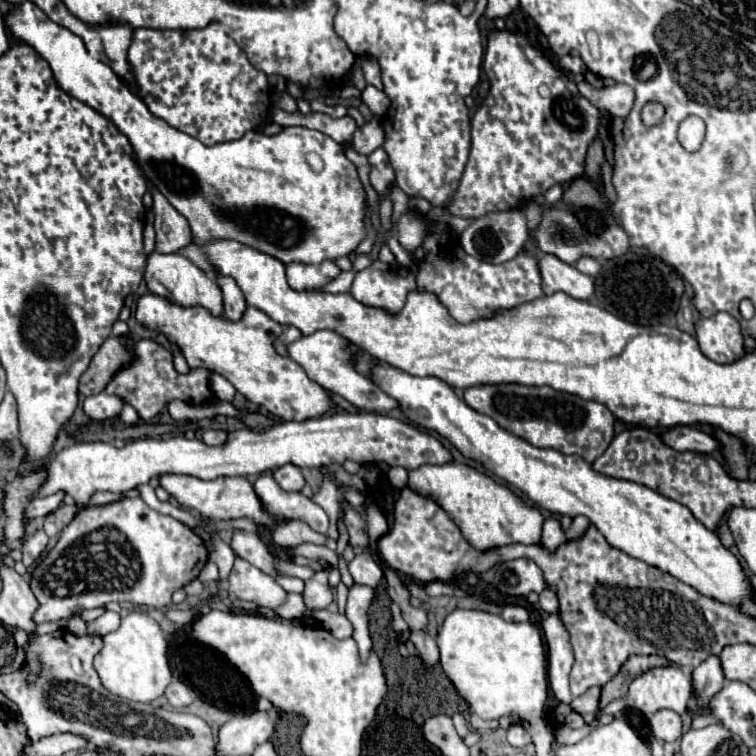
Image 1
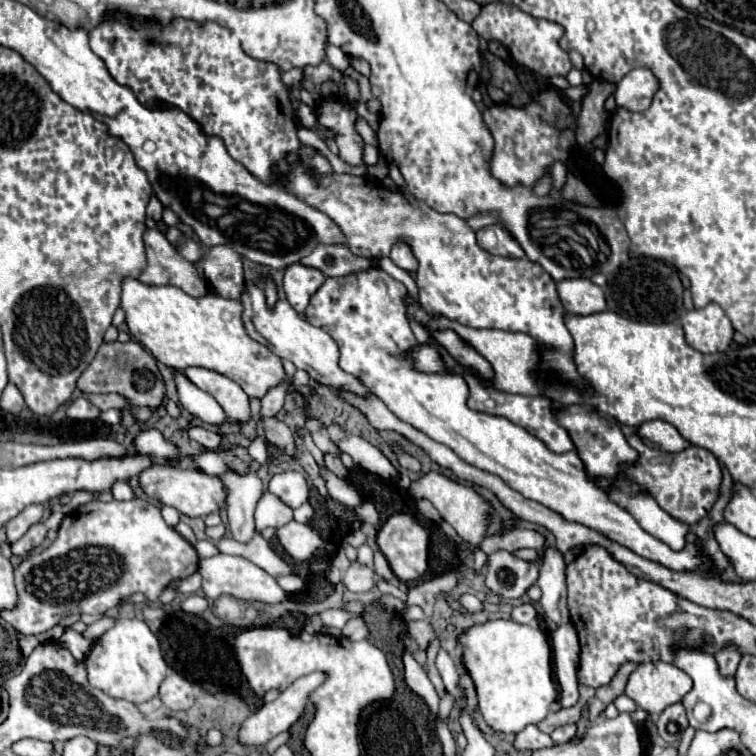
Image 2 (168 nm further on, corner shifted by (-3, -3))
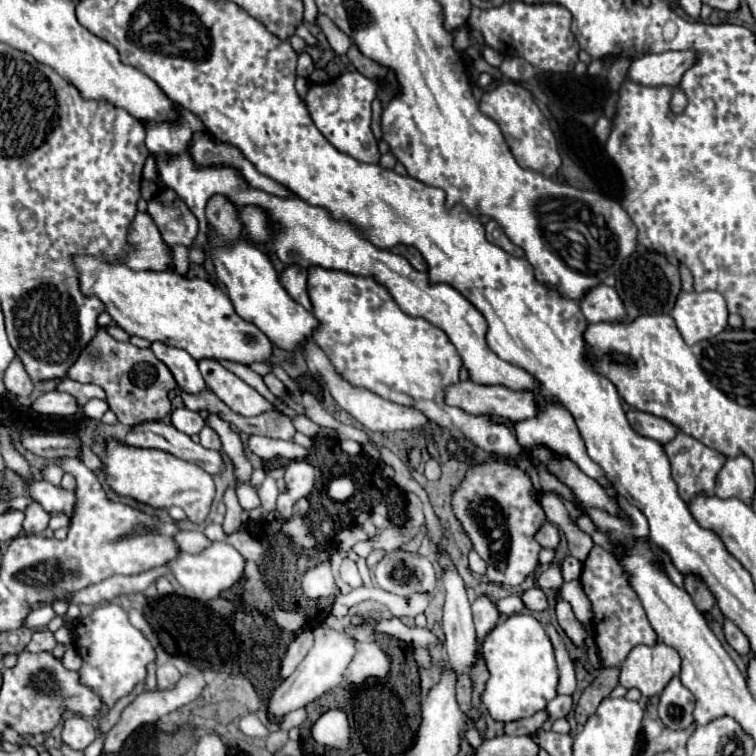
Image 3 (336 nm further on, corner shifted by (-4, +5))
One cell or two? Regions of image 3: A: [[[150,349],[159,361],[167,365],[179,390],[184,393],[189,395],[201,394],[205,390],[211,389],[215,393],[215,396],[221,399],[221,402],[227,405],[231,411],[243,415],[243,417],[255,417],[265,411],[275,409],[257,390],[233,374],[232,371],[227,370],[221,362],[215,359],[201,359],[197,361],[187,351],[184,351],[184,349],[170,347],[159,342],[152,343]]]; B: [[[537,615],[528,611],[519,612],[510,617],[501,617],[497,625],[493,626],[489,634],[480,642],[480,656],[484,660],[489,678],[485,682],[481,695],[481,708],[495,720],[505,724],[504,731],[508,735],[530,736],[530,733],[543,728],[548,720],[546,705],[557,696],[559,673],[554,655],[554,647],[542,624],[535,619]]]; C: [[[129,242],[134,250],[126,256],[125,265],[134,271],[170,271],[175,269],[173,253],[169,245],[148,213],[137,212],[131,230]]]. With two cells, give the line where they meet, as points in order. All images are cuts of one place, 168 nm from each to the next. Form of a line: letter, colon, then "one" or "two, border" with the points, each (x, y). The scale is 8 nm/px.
A: two, border (198, 361), (197, 368), (208, 388)
B: two, border (545, 710), (538, 710), (529, 716), (511, 720), (505, 724)
C: one

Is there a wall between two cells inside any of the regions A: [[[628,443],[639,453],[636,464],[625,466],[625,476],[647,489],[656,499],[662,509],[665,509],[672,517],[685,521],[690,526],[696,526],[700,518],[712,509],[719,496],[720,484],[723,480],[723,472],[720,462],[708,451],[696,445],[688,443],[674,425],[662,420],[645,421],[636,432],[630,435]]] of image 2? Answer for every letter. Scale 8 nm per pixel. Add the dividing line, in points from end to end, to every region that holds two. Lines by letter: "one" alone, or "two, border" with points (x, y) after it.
A: two, border (635, 432), (648, 446), (668, 452), (678, 452), (691, 444)

